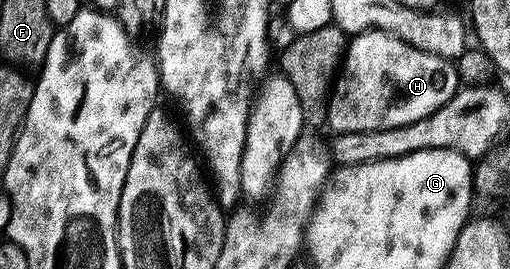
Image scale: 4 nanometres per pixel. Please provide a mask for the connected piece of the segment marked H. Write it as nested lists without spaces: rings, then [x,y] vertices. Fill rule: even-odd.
[[[370,30],[367,34],[355,35],[347,43],[344,61],[333,85],[332,96],[328,100],[327,125],[333,126],[337,135],[346,132],[374,132],[382,128],[402,128],[402,124],[414,124],[414,120],[422,120],[442,108],[442,104],[449,102],[457,89],[456,67],[449,59],[422,52],[409,42],[403,42],[382,30]]]

